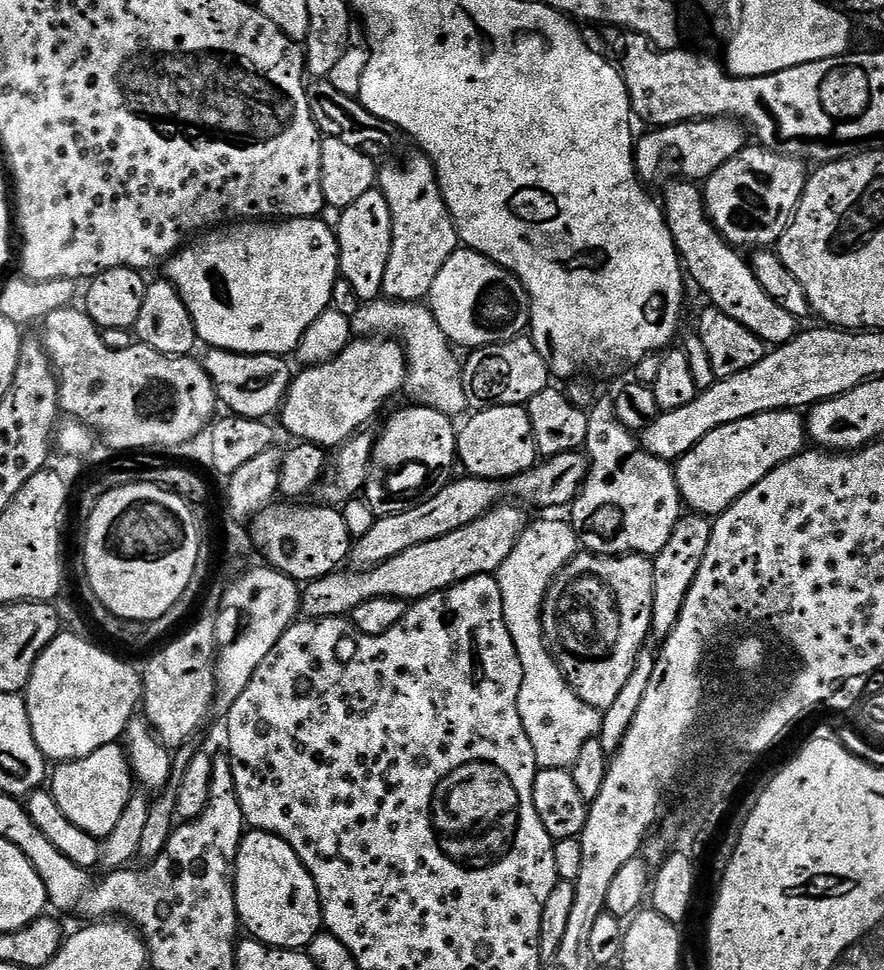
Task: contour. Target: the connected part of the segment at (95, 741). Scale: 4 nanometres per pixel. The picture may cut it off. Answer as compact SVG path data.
M55 636L46 650L36 659L30 682L26 689L30 730L34 730L34 742L49 761L63 762L86 758L102 746L115 744L127 733L128 724L137 715L142 700L142 676L124 660L103 652L96 644L80 636Z

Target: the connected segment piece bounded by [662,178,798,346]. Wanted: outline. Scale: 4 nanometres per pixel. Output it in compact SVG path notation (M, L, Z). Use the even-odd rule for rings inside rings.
M676 178L673 184L666 185L662 207L683 267L691 283L693 280L704 291L711 307L722 310L722 314L734 318L734 322L742 322L746 330L753 332L768 346L785 344L798 335L797 316L782 310L782 306L778 306L766 290L762 290L762 282L758 282L751 263L745 257L743 260L740 257L743 255L712 225L703 191L693 181Z

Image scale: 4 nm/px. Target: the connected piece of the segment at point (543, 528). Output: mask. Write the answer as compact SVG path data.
M533 519L518 538L510 558L494 573L502 590L502 610L510 638L522 662L522 690L518 694L518 714L534 746L540 768L567 768L580 756L588 740L599 733L602 712L592 708L568 685L564 671L548 650L544 638L544 599L556 575L578 555L576 531L567 519Z

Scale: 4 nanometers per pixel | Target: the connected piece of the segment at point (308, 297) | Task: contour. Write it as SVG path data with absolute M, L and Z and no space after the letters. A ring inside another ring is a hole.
M320 218L281 219L279 222L236 222L201 235L167 261L166 279L186 302L194 318L196 335L208 348L231 352L283 356L295 353L310 322L329 311L332 291L340 276L336 233Z

